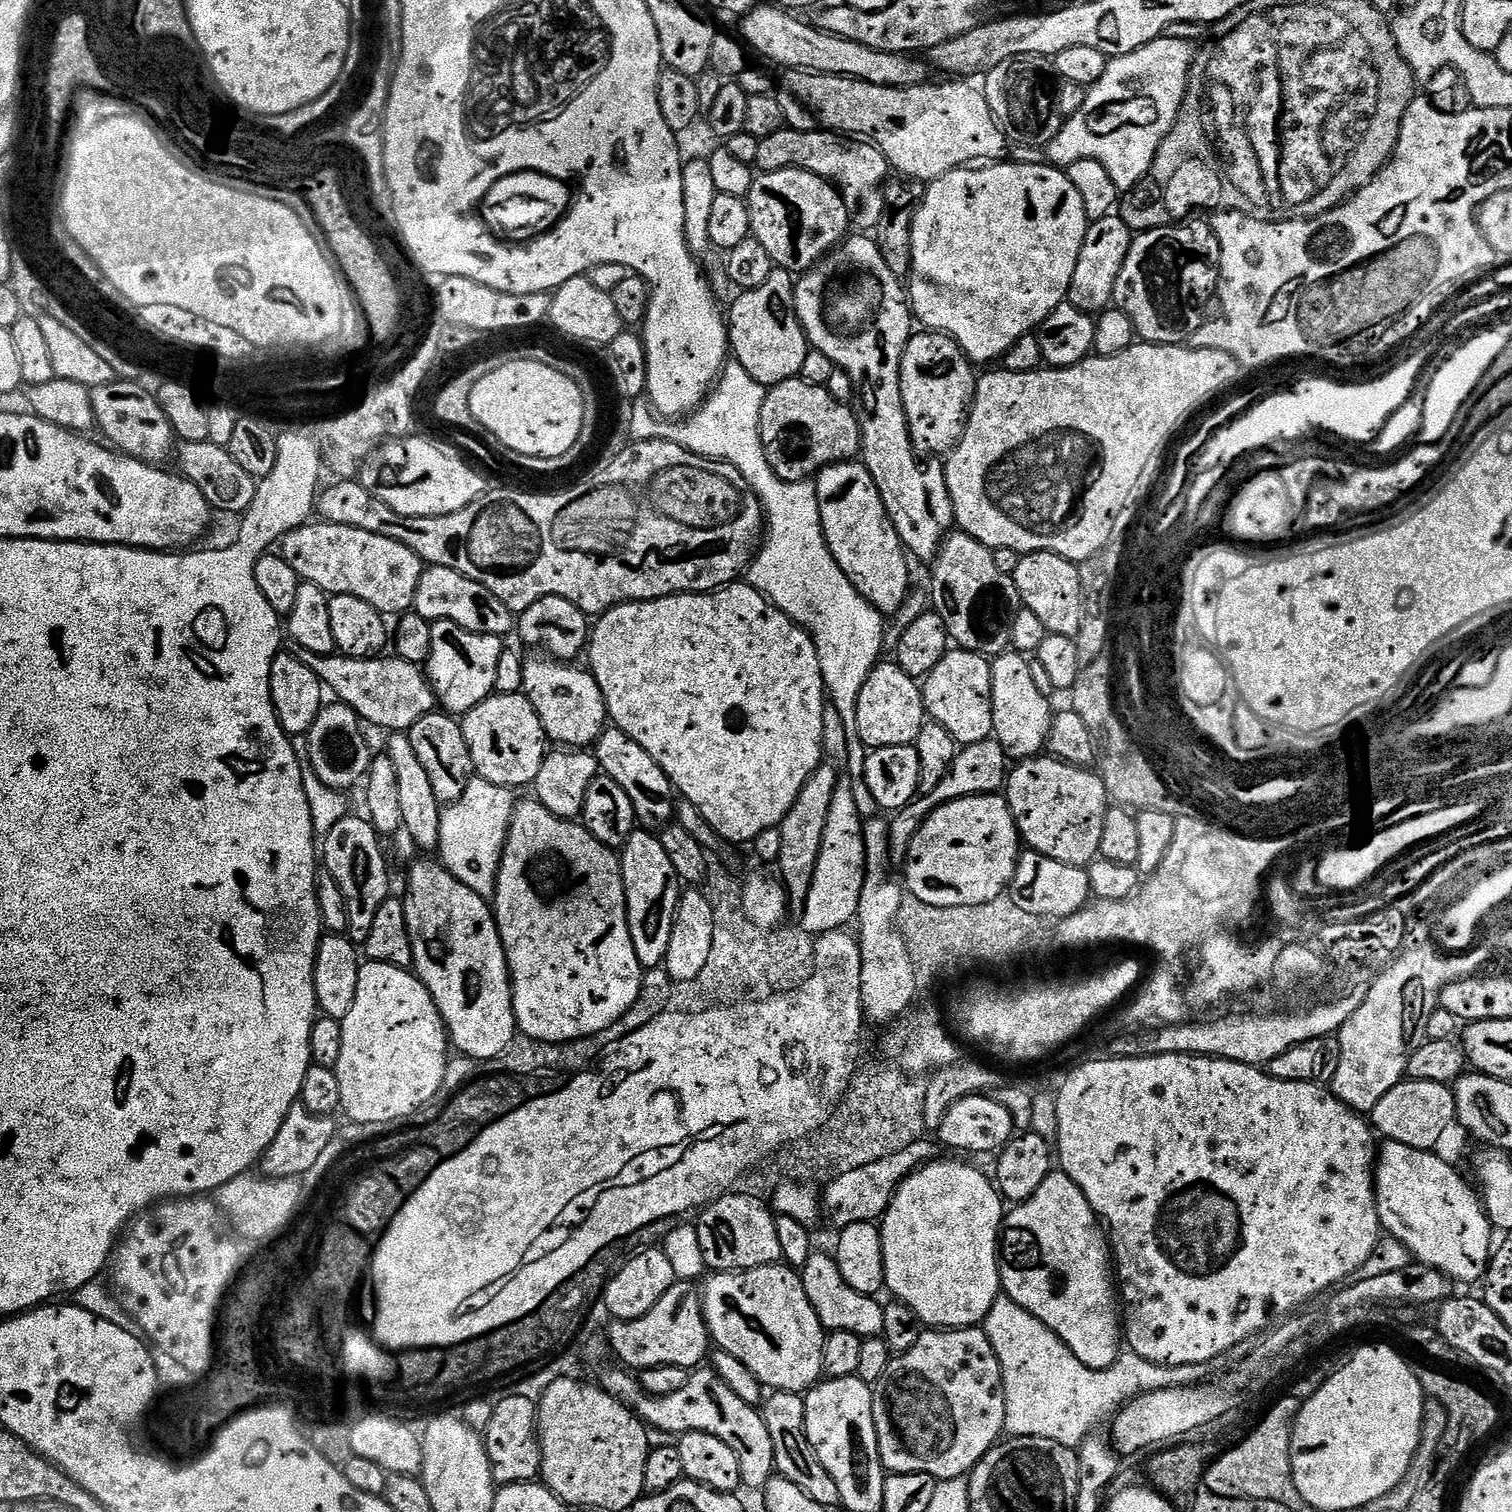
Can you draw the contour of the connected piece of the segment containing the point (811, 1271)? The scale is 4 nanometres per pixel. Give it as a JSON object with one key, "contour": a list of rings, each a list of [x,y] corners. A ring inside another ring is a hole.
{"contour":[[[813,1251],[810,1262],[806,1262],[800,1272],[800,1281],[804,1284],[806,1298],[810,1298],[810,1306],[814,1306],[825,1329],[853,1332],[865,1338],[876,1338],[883,1333],[884,1304],[876,1296],[858,1294],[858,1290],[851,1288],[846,1278],[842,1278],[842,1270],[838,1270],[835,1255]]]}

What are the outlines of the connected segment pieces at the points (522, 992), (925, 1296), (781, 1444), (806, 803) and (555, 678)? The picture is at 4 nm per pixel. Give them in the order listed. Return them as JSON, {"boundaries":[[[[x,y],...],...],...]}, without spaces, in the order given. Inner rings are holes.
{"boundaries":[[[[535,798],[521,799],[517,803],[516,809],[512,812],[504,853],[500,859],[500,872],[496,876],[494,915],[500,931],[500,940],[504,943],[504,953],[508,959],[508,970],[512,978],[512,1005],[516,1011],[516,1027],[523,1035],[555,1044],[577,1040],[583,1036],[593,1036],[618,1022],[634,1006],[639,996],[642,969],[638,962],[638,954],[634,950],[634,942],[630,938],[620,856],[592,836],[583,823],[560,819],[550,810],[546,810],[546,806],[542,806]]],[[[943,1158],[925,1164],[900,1184],[879,1225],[887,1291],[892,1291],[895,1299],[910,1306],[920,1321],[933,1329],[983,1325],[994,1302],[1002,1295],[998,1245],[1005,1215],[1006,1204],[995,1183],[989,1177],[987,1180],[974,1165]]],[[[777,1392],[763,1401],[762,1415],[766,1422],[766,1430],[770,1430],[770,1438],[774,1442],[774,1458],[776,1459],[776,1472],[794,1482],[814,1502],[825,1504],[832,1510],[840,1504],[838,1482],[830,1478],[826,1466],[818,1458],[814,1446],[810,1446],[810,1438],[806,1434],[806,1410],[804,1409],[804,1396],[798,1392]]],[[[822,764],[807,780],[802,794],[795,800],[790,814],[779,827],[782,834],[782,849],[778,858],[779,875],[789,898],[789,905],[796,910],[803,909],[813,884],[814,870],[817,868],[818,854],[821,852],[822,838],[825,837],[826,820],[829,817],[830,802],[840,781],[835,770]]],[[[540,656],[525,661],[522,690],[543,724],[545,737],[551,743],[560,742],[559,745],[576,750],[595,745],[608,722],[604,695],[597,680],[591,671],[582,671],[553,657]]]]}

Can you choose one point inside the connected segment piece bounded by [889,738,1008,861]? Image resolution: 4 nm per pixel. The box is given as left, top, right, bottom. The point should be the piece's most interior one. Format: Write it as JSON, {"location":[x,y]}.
{"location":[979,769]}

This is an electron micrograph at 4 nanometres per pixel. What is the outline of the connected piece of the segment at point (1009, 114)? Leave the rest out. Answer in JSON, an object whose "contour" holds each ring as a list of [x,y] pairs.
{"contour":[[[1025,56],[1019,60],[1002,62],[1002,66],[994,66],[982,80],[982,91],[990,106],[990,114],[994,114],[996,124],[1002,130],[1005,141],[1009,145],[1021,144],[1024,148],[1047,149],[1048,143],[1060,133],[1065,117],[1060,115],[1056,105],[1058,76],[1053,65],[1042,56]]]}

